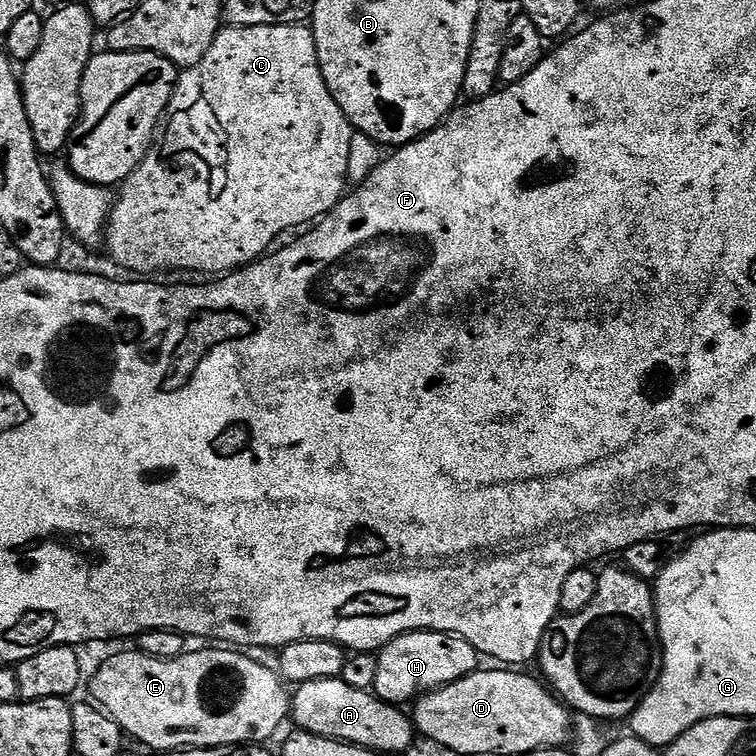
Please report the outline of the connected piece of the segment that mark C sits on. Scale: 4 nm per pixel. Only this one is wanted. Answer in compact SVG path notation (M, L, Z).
M307 23L249 28L221 27L220 33L214 38L214 46L206 50L206 58L202 58L202 62L198 62L193 68L185 68L179 73L172 97L164 111L164 118L160 121L159 131L152 141L146 158L142 158L134 174L130 174L127 180L119 185L118 195L112 205L112 212L108 215L102 237L103 247L108 247L109 258L118 267L129 268L132 272L227 274L236 271L237 268L245 268L246 265L261 259L283 232L288 232L291 228L303 229L305 226L315 225L320 217L334 208L339 200L344 199L346 195L344 184L349 183L346 165L350 158L350 138L353 131L352 123L348 121L346 114L342 114L338 102L334 102L322 78L318 50L311 27Z

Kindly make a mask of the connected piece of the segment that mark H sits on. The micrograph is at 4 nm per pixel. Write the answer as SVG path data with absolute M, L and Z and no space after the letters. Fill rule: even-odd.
M407 632L394 638L380 649L377 660L377 678L374 695L387 704L404 703L458 682L481 667L482 657L470 642L450 632Z

